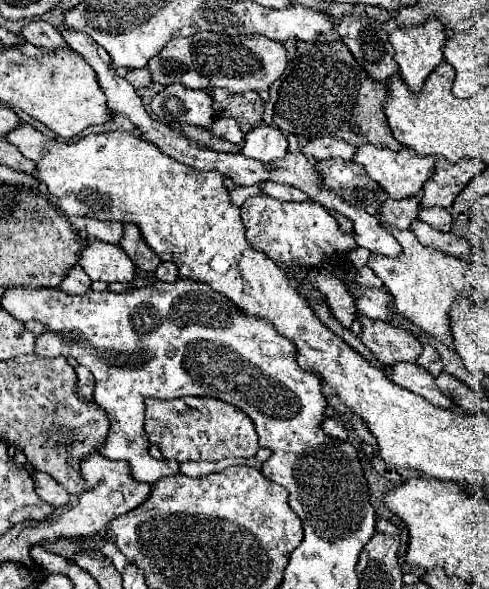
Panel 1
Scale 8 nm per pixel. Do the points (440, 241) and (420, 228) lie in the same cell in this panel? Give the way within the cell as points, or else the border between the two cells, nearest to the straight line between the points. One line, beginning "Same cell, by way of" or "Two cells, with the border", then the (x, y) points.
Same cell, by way of (430, 235)

